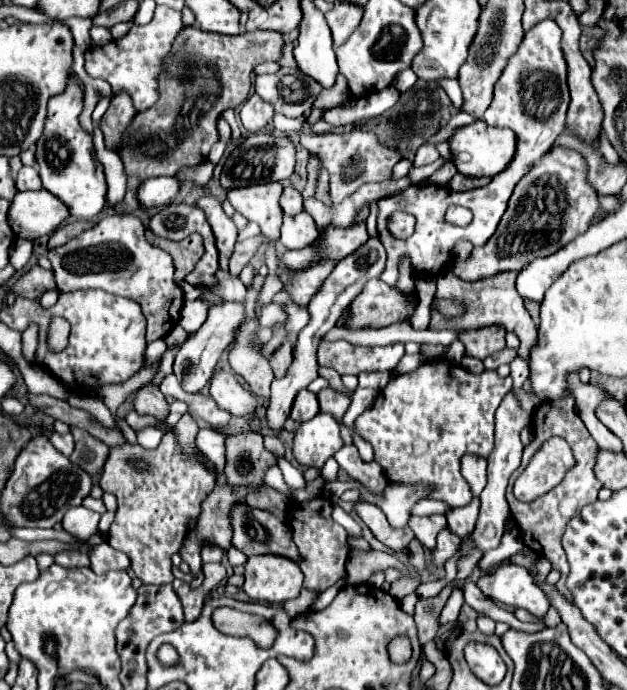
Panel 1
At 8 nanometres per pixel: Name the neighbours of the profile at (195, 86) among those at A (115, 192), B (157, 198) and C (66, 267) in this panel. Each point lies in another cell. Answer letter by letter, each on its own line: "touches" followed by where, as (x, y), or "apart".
A: touches (126, 179)
B: touches (146, 180)
C: touches (123, 213)

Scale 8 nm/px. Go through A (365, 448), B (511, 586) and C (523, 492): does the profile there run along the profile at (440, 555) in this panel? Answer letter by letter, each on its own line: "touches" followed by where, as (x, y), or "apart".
A: apart
B: apart
C: apart

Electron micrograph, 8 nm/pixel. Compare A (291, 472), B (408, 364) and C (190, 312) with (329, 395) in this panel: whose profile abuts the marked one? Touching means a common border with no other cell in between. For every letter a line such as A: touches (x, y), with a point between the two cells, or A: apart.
A: apart
B: apart
C: apart

